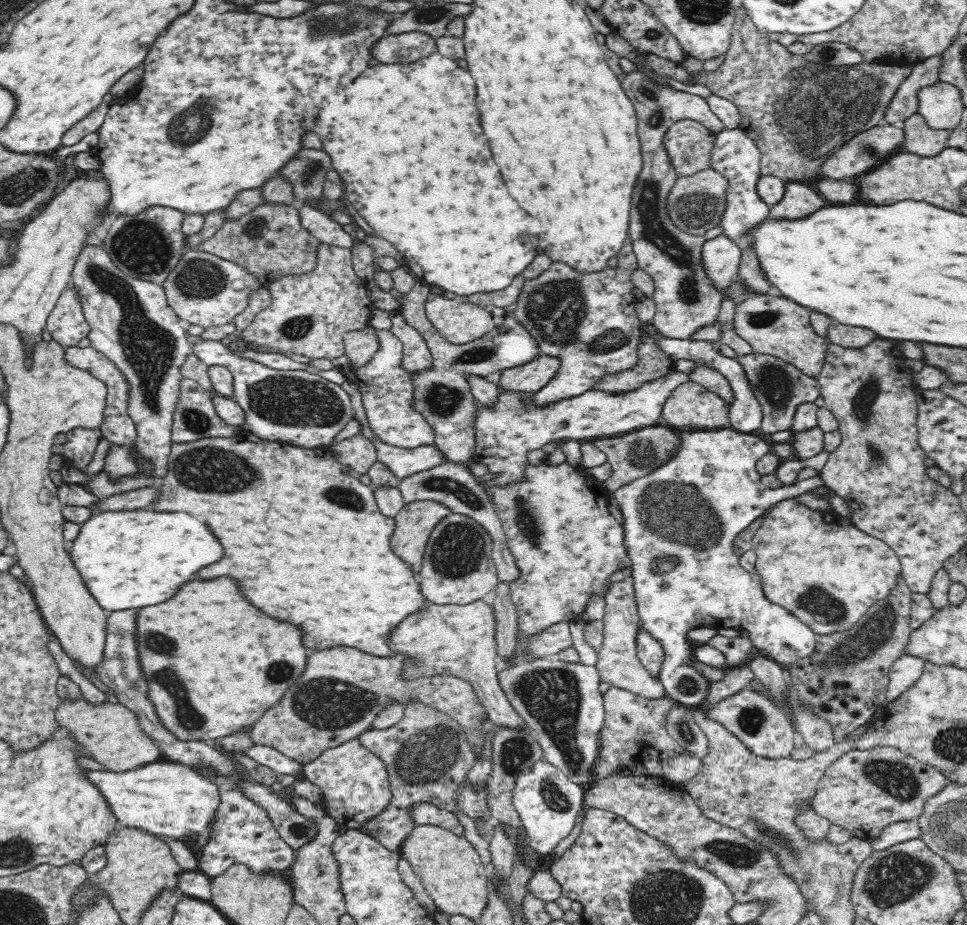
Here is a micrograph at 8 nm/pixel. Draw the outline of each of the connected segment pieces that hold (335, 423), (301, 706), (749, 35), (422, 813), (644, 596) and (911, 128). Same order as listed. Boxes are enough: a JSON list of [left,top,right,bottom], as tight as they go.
[[192,340,354,447],[249,645,495,765],[640,6,914,181],[409,802,463,836],[612,426,823,707],[901,113,951,157]]

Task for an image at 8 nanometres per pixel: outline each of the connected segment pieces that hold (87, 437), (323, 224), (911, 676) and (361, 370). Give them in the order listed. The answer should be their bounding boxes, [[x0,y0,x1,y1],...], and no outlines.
[[62,428,102,471],[299,205,352,248],[885,654,927,705],[340,329,434,449]]

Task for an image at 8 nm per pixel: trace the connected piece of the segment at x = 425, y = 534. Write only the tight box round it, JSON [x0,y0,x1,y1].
[389,501,452,576]

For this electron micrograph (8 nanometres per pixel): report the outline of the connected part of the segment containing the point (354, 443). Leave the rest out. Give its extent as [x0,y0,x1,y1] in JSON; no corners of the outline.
[332,433,377,476]

